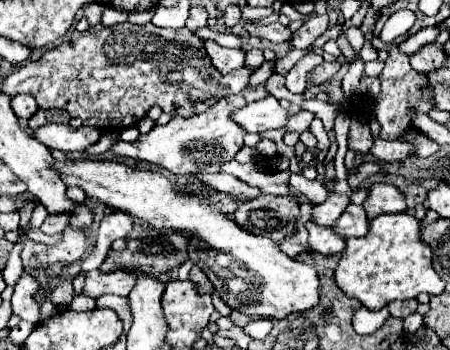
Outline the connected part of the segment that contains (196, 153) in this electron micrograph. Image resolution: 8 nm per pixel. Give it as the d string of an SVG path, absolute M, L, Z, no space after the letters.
M247 85L241 93L237 95L227 95L219 99L215 105L211 105L207 111L191 117L173 117L167 125L155 125L149 135L139 135L137 141L125 143L119 141L111 147L115 155L121 157L131 157L131 159L143 159L153 165L165 167L175 175L195 175L195 173L217 173L223 163L231 161L235 153L239 153L243 145L245 133L237 123L233 123L231 113L245 107L251 101L263 99L269 93L265 91L265 85L251 87Z

